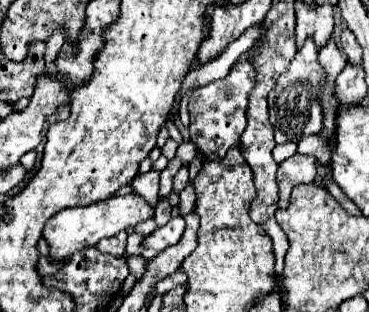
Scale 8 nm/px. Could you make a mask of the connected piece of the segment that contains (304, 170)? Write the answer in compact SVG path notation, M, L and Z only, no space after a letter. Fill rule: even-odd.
M293 154L285 162L279 164L277 184L279 184L279 208L285 210L289 206L289 196L293 186L311 184L315 180L315 156Z

